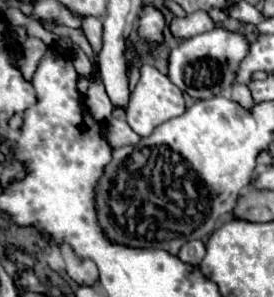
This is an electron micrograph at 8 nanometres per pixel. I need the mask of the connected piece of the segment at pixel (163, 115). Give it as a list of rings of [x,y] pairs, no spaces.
[[[143,65],[141,67],[141,79],[133,91],[131,103],[129,103],[129,113],[127,113],[127,123],[129,127],[139,133],[141,137],[147,137],[155,131],[155,127],[159,127],[161,123],[179,117],[185,113],[185,99],[183,99],[183,91],[173,85],[169,81],[167,75],[161,75],[155,67],[151,65]]]

